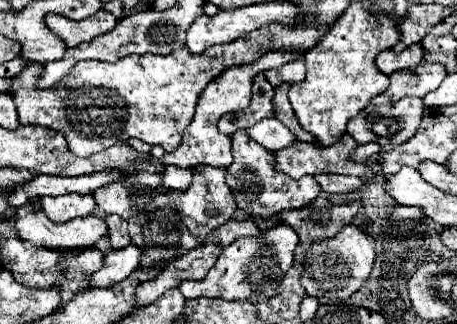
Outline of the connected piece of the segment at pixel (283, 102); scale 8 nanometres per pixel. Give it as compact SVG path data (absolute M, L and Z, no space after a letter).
M279 84L275 88L275 98L273 98L273 110L275 110L275 116L297 136L297 140L303 140L303 142L313 142L313 138L301 128L301 124L297 122L295 118L295 112L289 104L289 98L287 98L287 90L289 90L289 84Z

